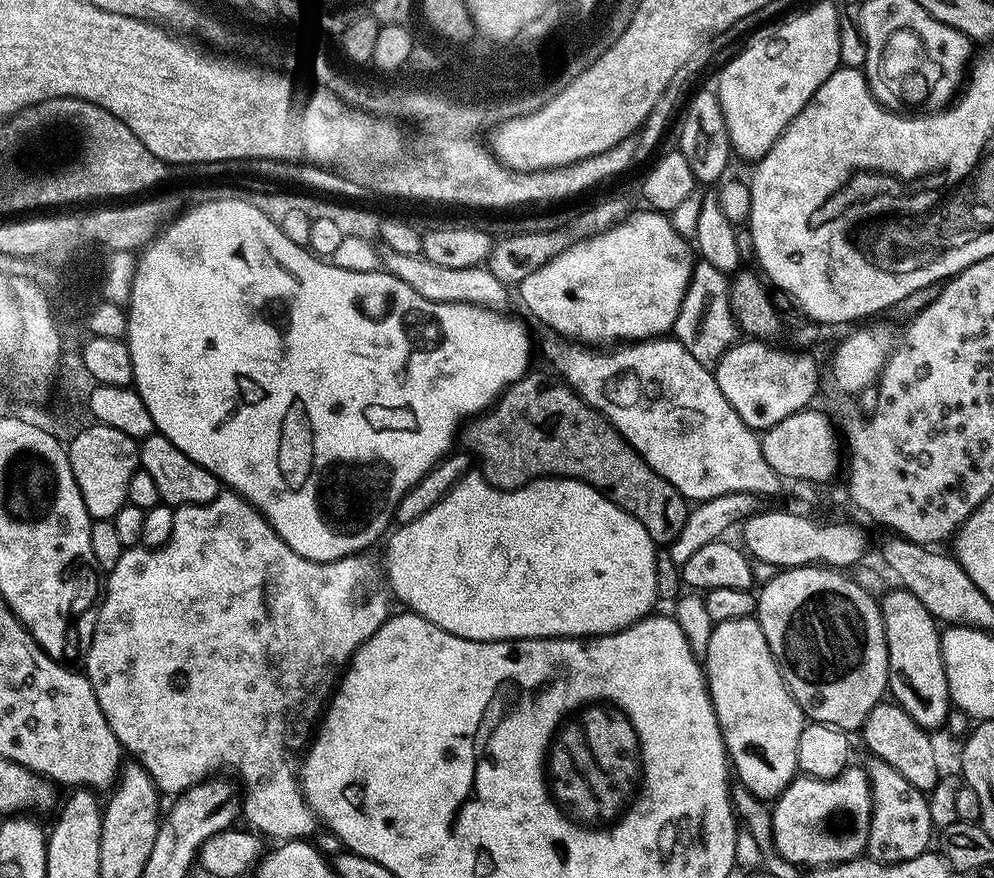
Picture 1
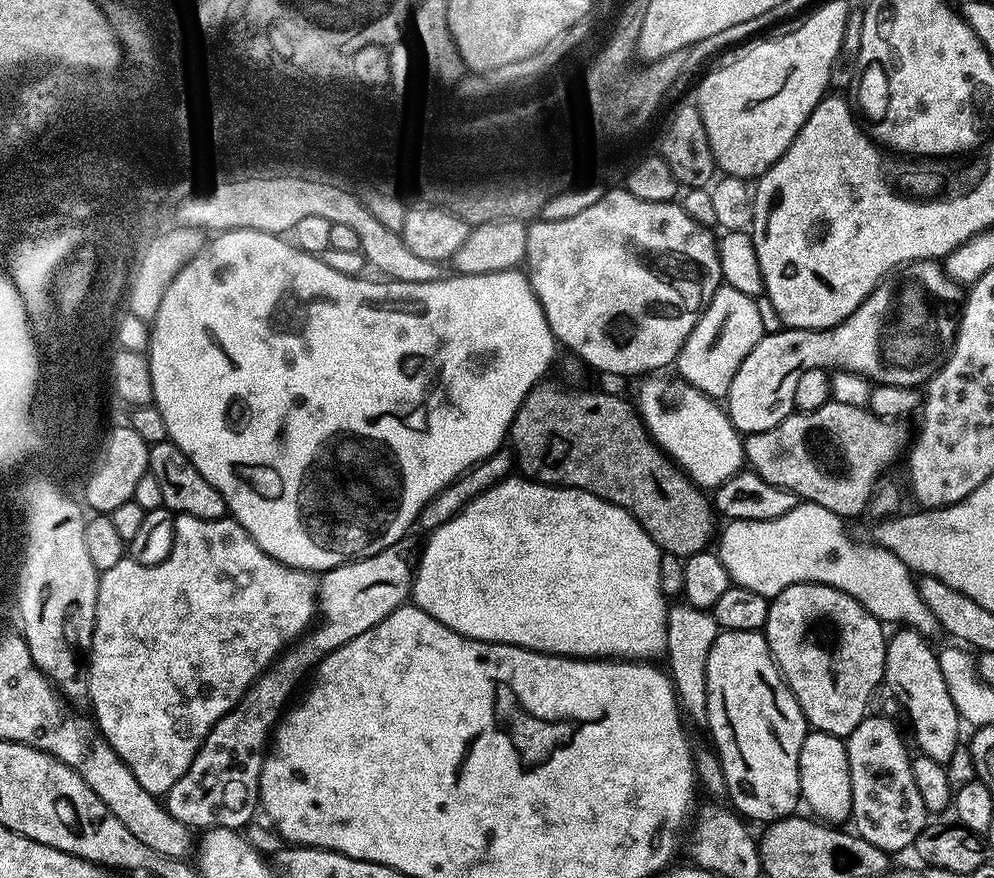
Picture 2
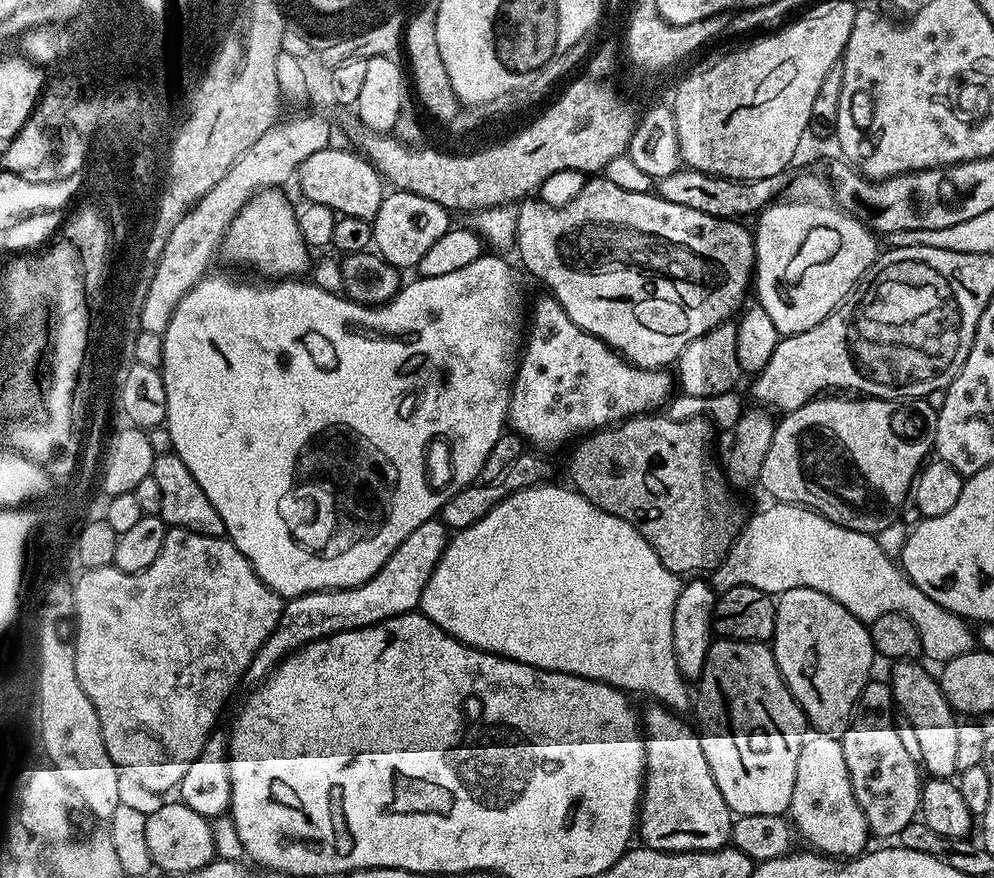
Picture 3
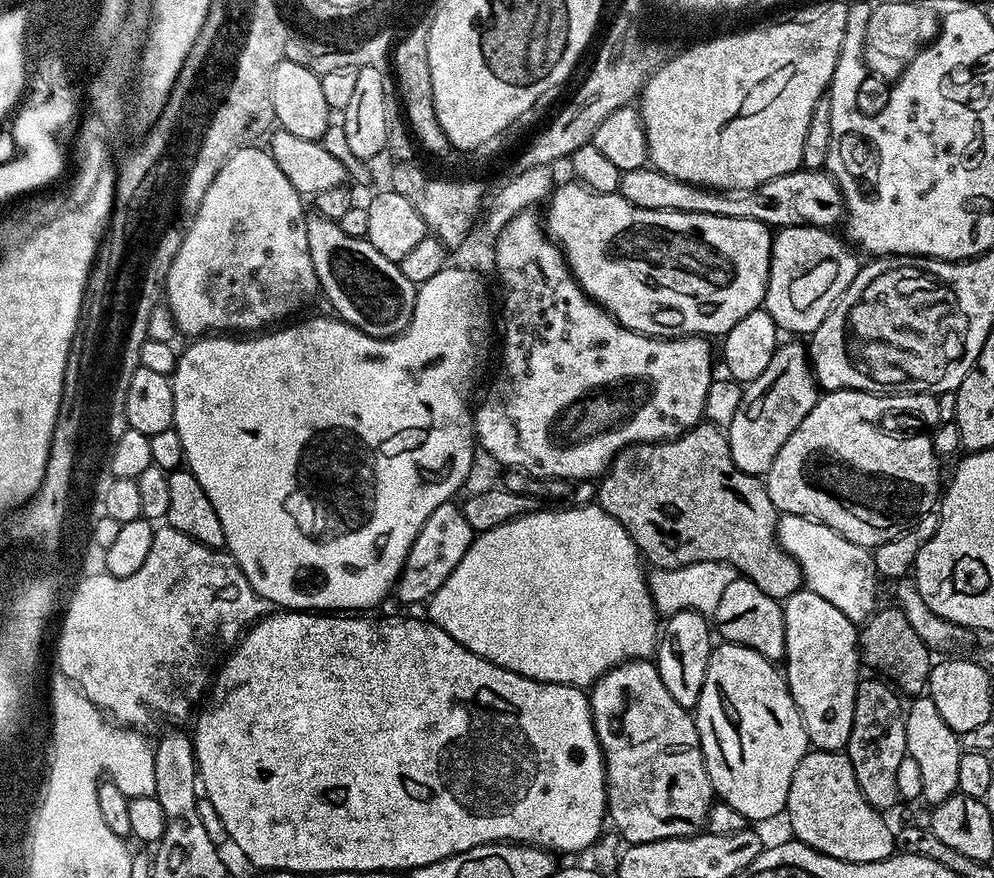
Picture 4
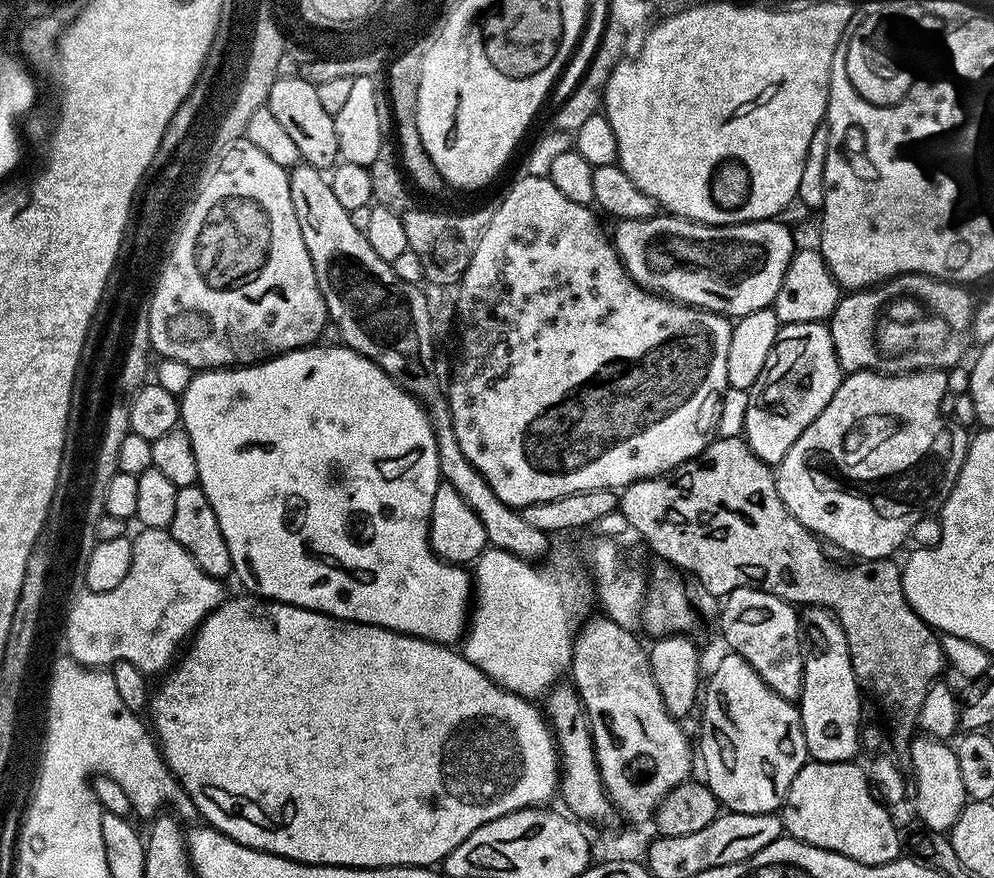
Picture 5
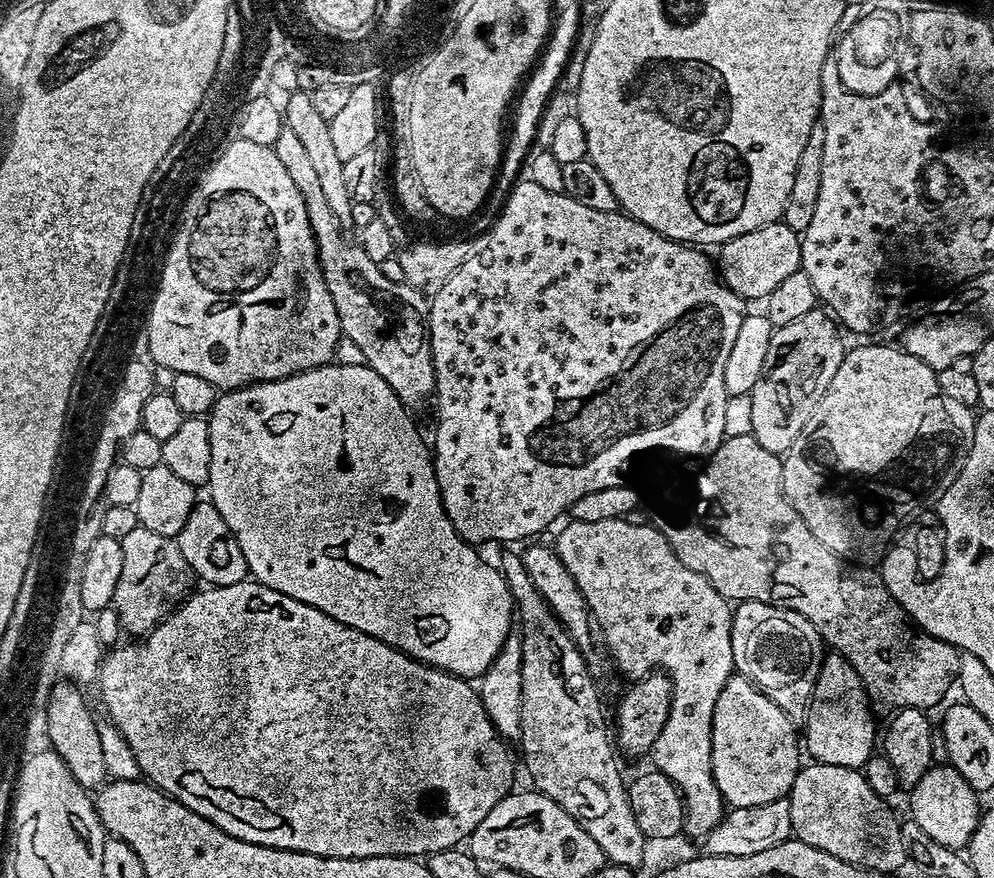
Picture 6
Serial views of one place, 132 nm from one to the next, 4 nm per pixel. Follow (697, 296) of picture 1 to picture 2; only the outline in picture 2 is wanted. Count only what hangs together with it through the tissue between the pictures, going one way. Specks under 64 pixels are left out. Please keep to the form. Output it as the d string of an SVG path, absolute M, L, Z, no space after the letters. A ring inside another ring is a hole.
M722 284L715 291L711 302L701 313L694 330L687 336L682 350L676 356L674 366L678 368L677 375L712 399L727 397L730 382L746 354L766 334L764 316L757 303L759 301L755 297Z

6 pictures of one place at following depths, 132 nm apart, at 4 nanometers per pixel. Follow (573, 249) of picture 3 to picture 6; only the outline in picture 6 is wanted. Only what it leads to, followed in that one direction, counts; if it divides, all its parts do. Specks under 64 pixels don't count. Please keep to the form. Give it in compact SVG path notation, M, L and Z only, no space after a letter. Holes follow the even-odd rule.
M782 222L764 224L758 230L750 230L719 245L718 275L725 286L744 301L763 301L776 289L778 282L801 271L800 242L801 237L790 226Z

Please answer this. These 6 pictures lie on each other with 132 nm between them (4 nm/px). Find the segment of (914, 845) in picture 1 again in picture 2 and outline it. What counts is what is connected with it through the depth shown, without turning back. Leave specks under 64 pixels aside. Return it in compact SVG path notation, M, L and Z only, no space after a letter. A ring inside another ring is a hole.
M875 714L864 718L845 739L850 762L851 821L853 829L884 852L895 854L915 843L918 834L927 827L930 813L914 782L912 758L895 724Z

